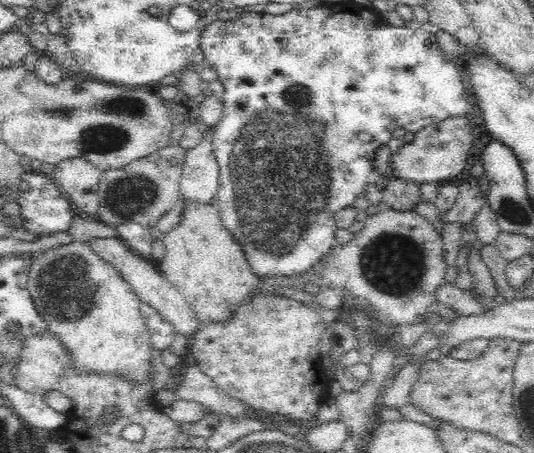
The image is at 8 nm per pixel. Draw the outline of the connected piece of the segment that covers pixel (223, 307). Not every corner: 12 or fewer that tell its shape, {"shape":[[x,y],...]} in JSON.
{"shape":[[184,198],[160,275],[201,322],[255,291],[215,200]]}

